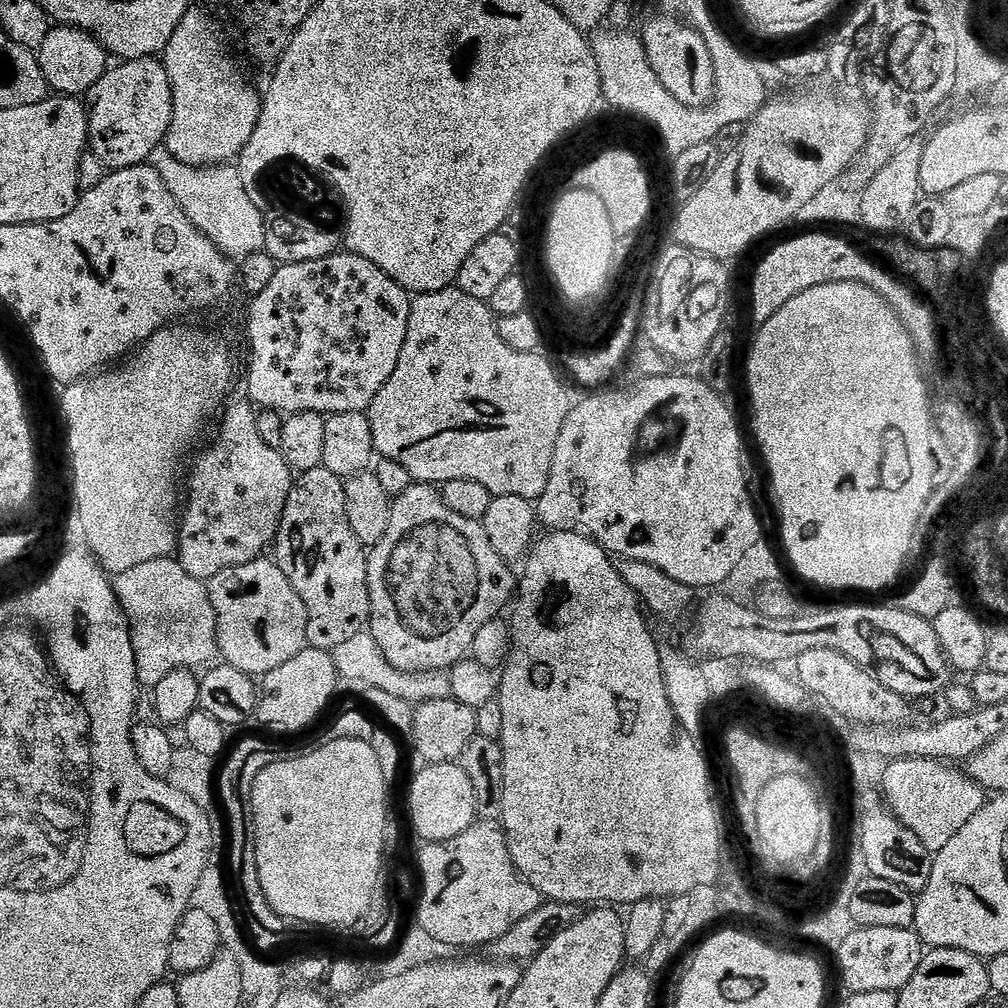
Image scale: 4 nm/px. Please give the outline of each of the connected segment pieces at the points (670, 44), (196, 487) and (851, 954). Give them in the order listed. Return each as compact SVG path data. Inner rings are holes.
M657 15L645 22L644 32L642 31L646 58L650 66L654 66L654 74L658 74L662 86L666 86L666 90L670 90L670 94L674 94L678 102L691 108L711 104L715 90L715 72L706 42L684 20L673 15Z
M233 399L223 409L219 421L220 433L216 441L201 454L192 468L192 489L186 492L188 509L183 509L182 523L178 528L178 559L188 574L202 581L213 580L222 570L242 566L251 560L259 560L269 551L280 529L280 519L284 517L284 507L294 483L292 467L284 461L279 447L264 441L260 428L256 425L257 409L251 400Z
M874 926L857 927L836 949L836 964L840 967L840 976L848 992L890 990L899 993L906 982L914 978L914 970L918 970L924 961L926 945L912 928Z

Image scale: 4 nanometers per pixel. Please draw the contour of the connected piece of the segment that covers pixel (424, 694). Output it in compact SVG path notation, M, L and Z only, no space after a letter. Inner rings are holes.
M371 631L359 632L354 634L354 638L342 642L342 646L338 646L334 650L334 659L337 673L343 679L345 676L353 685L358 682L366 682L370 686L378 686L381 690L387 690L389 694L394 694L398 698L402 698L402 702L410 702L413 706L452 699L452 678L447 671L403 672L398 670L386 658L386 654L382 654Z

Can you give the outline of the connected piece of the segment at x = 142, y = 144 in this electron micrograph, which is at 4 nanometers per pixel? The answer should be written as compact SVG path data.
M156 58L130 60L113 67L94 85L90 93L88 109L88 134L90 148L109 169L129 168L152 159L155 148L165 143L168 127L172 121L172 87L163 63Z

